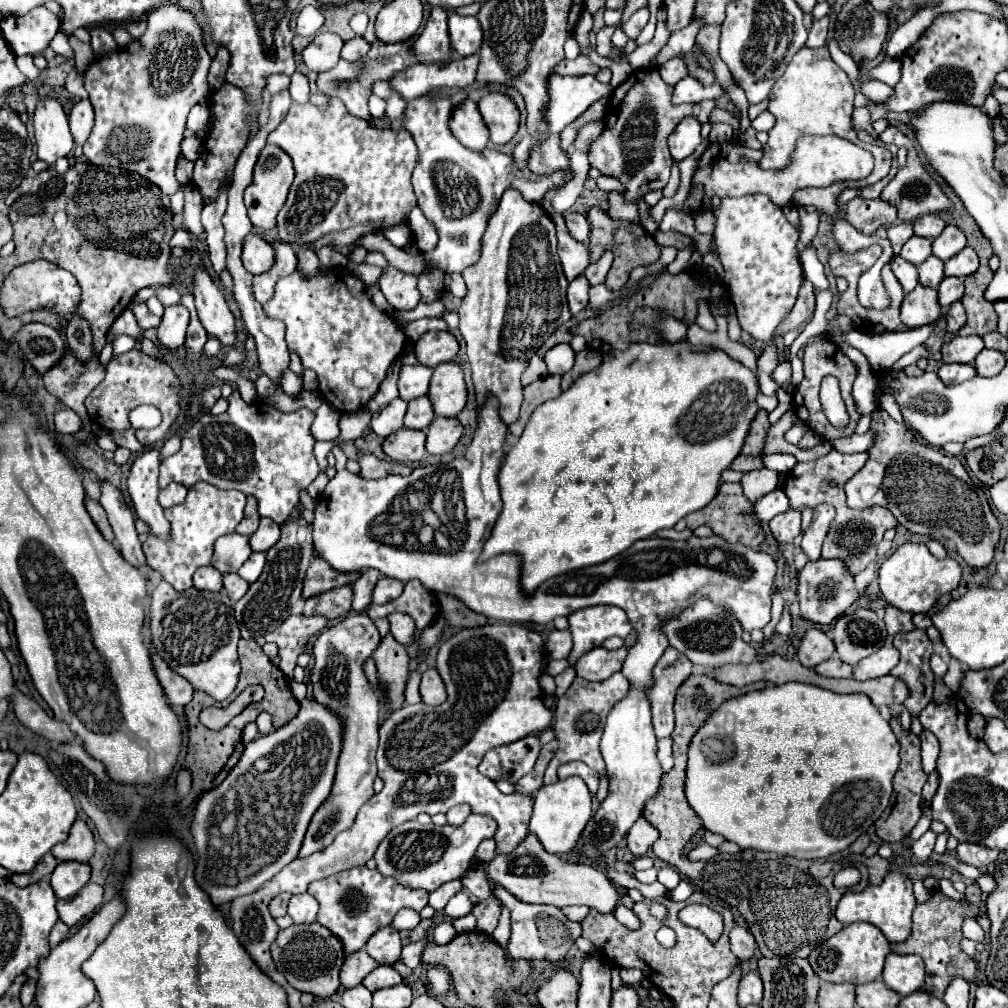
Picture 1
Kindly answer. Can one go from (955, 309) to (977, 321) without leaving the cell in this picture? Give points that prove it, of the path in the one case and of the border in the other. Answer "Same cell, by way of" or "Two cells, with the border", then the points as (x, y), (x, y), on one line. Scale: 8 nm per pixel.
Two cells, with the border (947, 332), (957, 334), (958, 330), (966, 323), (967, 312), (960, 301)

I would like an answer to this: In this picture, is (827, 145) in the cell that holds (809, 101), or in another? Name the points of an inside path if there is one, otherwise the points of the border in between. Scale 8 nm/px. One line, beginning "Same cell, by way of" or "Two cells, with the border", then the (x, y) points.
Two cells, with the border (778, 169), (784, 169), (788, 166), (789, 157), (793, 154), (798, 138), (807, 135), (821, 137), (836, 135), (863, 148)

